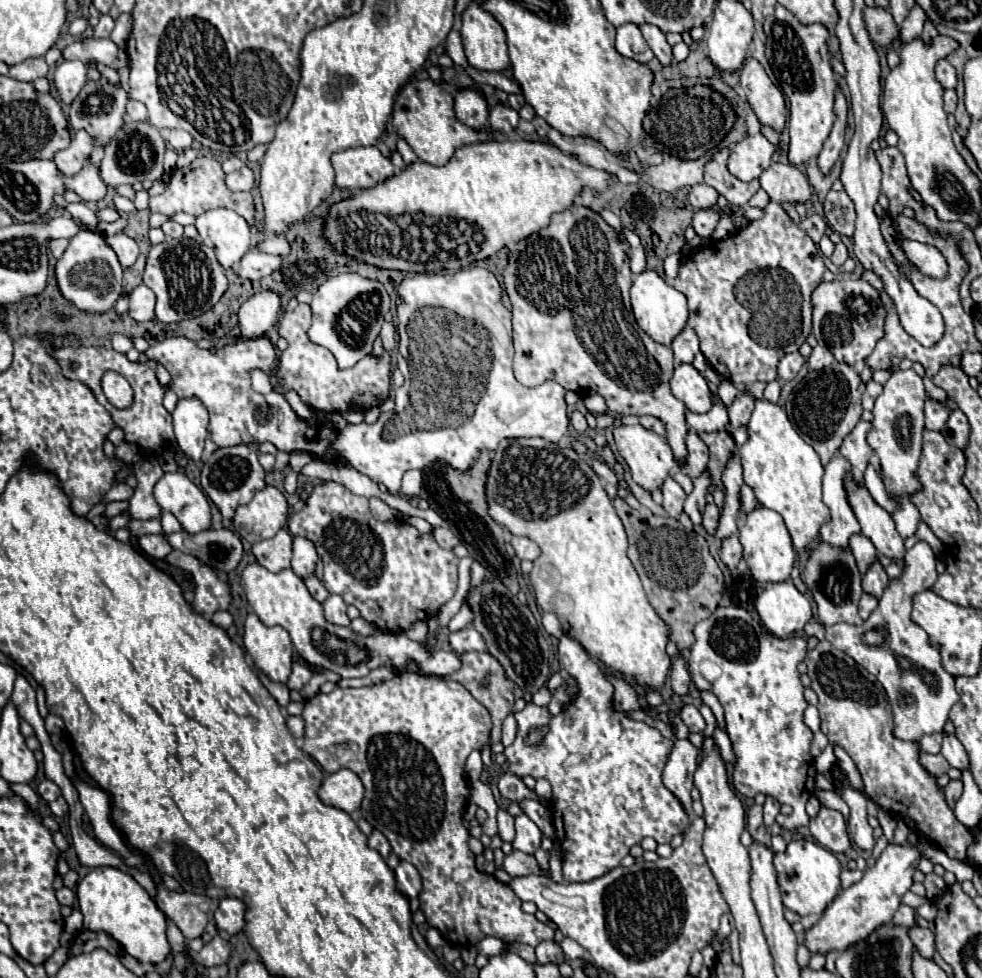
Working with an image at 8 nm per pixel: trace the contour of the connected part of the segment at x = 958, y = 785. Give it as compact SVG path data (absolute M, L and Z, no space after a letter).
M952 780L952 782L946 786L946 790L944 790L946 804L948 804L950 808L954 808L954 804L956 804L958 798L960 798L960 794L962 794L962 782L960 782L960 780Z

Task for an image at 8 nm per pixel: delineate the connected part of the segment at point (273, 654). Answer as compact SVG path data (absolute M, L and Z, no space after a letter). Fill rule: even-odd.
M254 612L244 624L244 644L254 664L274 682L286 682L292 668L292 640L282 626L264 626Z

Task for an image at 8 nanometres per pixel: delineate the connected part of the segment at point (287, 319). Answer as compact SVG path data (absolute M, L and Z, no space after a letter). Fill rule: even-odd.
M298 304L292 312L286 312L278 322L278 334L286 338L288 348L280 354L276 376L280 380L282 390L294 390L304 404L308 404L314 410L326 410L326 412L346 412L350 408L354 410L370 410L374 406L380 406L390 392L390 354L384 352L382 356L364 356L358 360L354 368L340 370L334 354L328 348L322 348L314 344L308 338L312 312L308 304Z

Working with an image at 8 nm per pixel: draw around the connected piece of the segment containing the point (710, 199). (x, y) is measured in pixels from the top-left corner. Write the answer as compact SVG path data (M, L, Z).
M696 184L688 192L688 202L694 206L694 210L708 210L714 208L718 200L718 192L706 184Z

